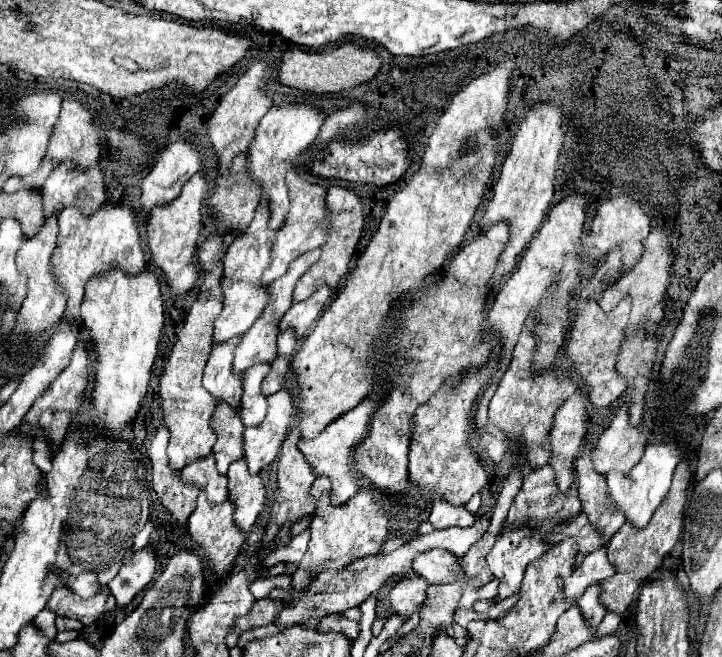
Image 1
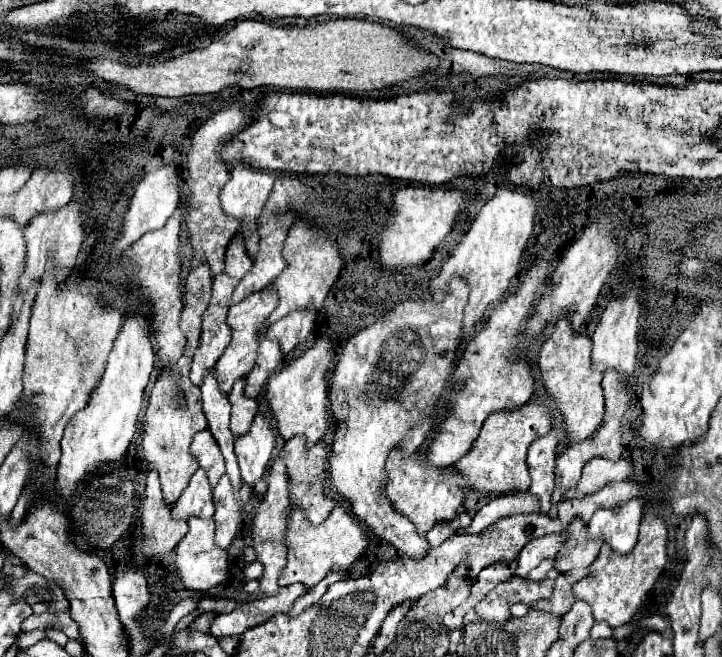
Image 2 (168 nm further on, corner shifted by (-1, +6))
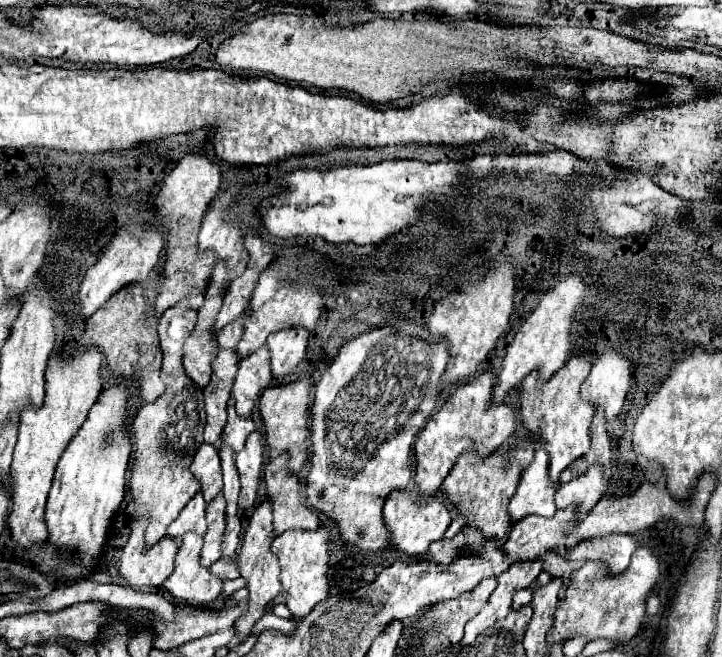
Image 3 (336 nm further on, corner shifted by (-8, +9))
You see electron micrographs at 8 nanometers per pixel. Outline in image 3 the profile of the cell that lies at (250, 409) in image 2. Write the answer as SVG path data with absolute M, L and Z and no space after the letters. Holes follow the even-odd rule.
M230 403L230 405L228 405L228 423L226 423L224 433L222 433L224 443L228 443L234 451L240 451L240 449L244 447L248 435L250 435L254 429L256 429L256 427L254 427L252 417L242 419L240 415L236 415L234 403Z

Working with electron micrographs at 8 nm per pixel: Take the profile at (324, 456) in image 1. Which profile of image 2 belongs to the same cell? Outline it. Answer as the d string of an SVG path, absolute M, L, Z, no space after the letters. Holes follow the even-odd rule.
M295 436L285 442L283 446L283 464L287 468L287 478L289 478L289 500L293 508L301 508L311 524L319 524L327 518L327 514L333 510L335 500L325 494L323 484L327 480L327 450L325 444L319 442L313 448L305 448L303 438Z

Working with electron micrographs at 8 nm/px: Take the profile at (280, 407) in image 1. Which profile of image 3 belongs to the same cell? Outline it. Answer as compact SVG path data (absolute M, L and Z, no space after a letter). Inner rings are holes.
M252 431L244 449L236 453L236 465L242 481L242 491L240 491L240 511L248 511L258 497L258 485L260 485L260 475L264 467L264 435L260 431Z

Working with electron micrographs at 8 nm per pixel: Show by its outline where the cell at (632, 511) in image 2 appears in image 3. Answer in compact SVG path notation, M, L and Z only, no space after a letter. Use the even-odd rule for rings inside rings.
M628 533L582 539L568 553L568 559L602 561L610 569L610 573L620 573L628 567L630 557L636 549L636 543L638 543L636 535L628 535Z

